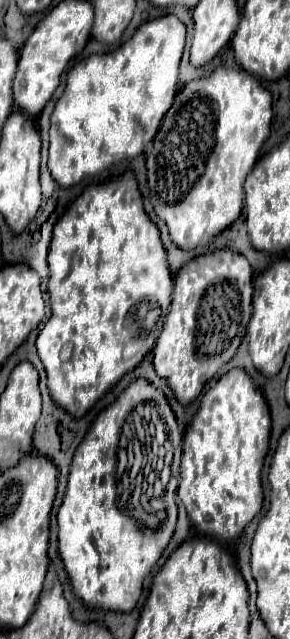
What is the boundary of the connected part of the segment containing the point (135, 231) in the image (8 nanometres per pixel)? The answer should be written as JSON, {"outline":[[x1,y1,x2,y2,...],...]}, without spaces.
{"outline":[[128,171,124,177,110,179,110,181,104,181,104,183,98,183,98,185,88,187,88,189,70,205,70,209,62,215,62,219,60,219,60,221,56,223,56,227,54,227,52,241,50,241,48,263,50,263,50,283,48,283,48,291,50,291,50,309,52,309,52,315,50,315,50,319,46,321,44,329,40,331,40,335,38,335,38,339,36,339,36,347,38,347,38,355,40,355,40,359,42,359,44,367,46,367,46,373,48,373,48,389,50,389,52,399,54,399,68,415,72,415,74,419,80,419,80,417,84,417,84,415,94,407,94,403,96,403,102,395,106,395,106,393,122,379,124,373,132,371,132,369,134,369,134,367,136,367,153,349,154,341,152,341,150,337,153,335,154,331,161,329,162,324,155,324,150,336,143,335,140,325,132,318,132,315,136,313,136,305,138,305,140,301,146,301,146,299,148,299,148,301,154,301,154,299,158,298,158,305,162,311,160,319,164,321,171,304,172,275,170,276,171,272,168,271,166,251,164,251,164,247,162,247,158,227,156,227,156,225,148,219,148,215,144,213,142,195,140,195,140,191,138,191,138,183,136,183,132,171]]}

